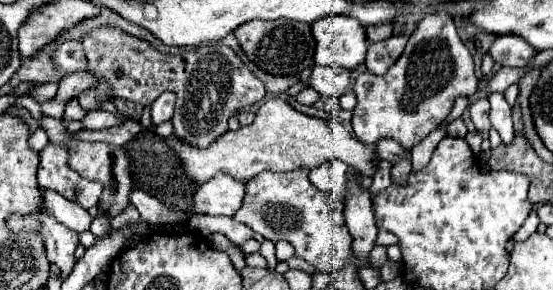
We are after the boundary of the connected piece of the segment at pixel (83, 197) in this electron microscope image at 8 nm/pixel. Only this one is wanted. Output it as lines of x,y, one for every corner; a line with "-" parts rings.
48,143
40,151
38,165
38,185
54,189
66,199
82,205
84,209
96,207
102,195
102,183
88,181
70,169
70,147

